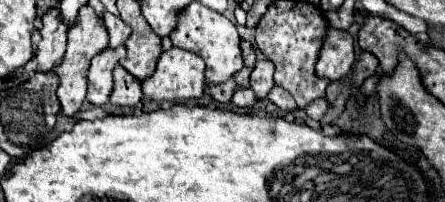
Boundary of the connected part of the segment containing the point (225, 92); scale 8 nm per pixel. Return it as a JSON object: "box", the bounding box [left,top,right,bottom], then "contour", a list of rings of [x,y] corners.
{"box":[210,78,238,104],"contour":[[[230,78],[230,80],[226,80],[224,84],[218,84],[218,86],[210,86],[210,96],[212,96],[216,102],[228,104],[236,88],[238,88],[238,86],[236,86],[236,82]]]}

